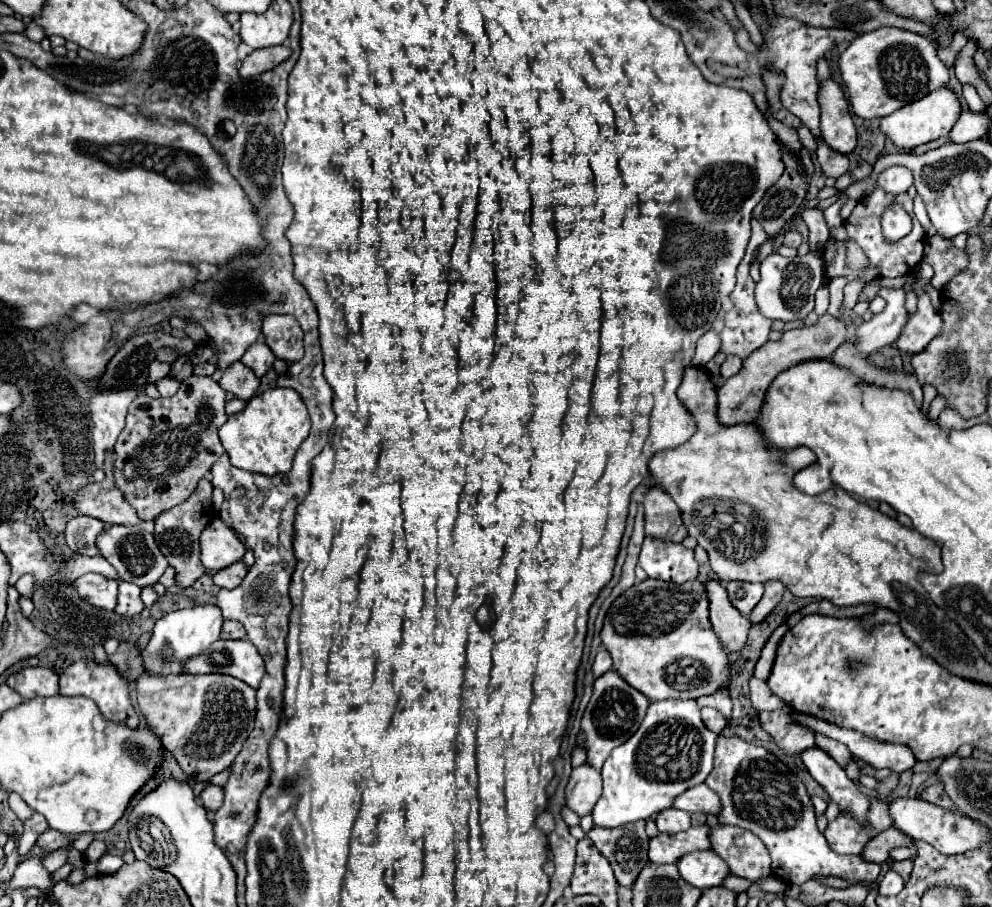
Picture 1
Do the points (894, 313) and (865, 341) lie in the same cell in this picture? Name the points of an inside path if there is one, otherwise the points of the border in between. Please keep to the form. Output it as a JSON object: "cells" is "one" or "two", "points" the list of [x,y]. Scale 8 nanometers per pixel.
{"cells":"one","points":[[876,323]]}

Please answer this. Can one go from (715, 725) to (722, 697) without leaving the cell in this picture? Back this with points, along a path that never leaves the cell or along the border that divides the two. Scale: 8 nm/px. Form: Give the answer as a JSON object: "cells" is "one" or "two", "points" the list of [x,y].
{"cells":"two","points":[[701,710],[704,707],[713,707],[714,709],[717,709],[726,718],[728,725]]}

